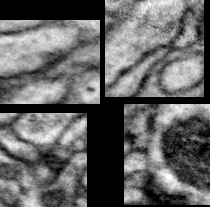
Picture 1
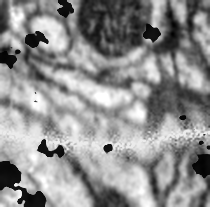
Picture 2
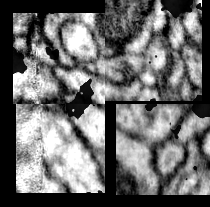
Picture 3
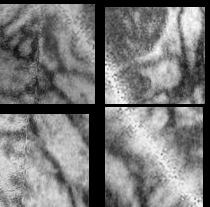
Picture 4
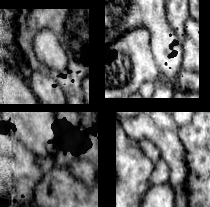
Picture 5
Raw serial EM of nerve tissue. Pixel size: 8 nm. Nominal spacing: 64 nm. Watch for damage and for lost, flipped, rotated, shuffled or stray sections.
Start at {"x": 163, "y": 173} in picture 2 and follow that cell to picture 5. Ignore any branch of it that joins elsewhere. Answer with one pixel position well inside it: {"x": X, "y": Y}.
{"x": 159, "y": 204}

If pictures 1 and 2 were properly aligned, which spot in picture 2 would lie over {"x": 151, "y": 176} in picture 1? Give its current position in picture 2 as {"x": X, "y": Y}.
{"x": 158, "y": 51}

